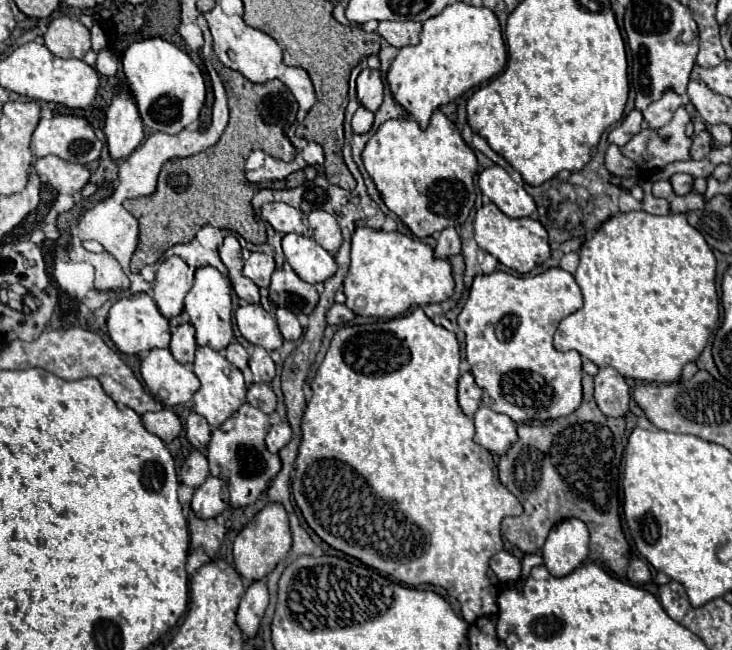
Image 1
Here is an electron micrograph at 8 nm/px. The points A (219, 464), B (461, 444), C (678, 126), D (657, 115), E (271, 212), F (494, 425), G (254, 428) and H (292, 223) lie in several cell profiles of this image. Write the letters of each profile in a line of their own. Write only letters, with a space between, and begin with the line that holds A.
A G
B
C
D
E H
F

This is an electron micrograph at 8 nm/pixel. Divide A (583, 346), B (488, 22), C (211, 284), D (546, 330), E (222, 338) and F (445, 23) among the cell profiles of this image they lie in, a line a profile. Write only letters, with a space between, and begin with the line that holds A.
A
B F
C E
D

